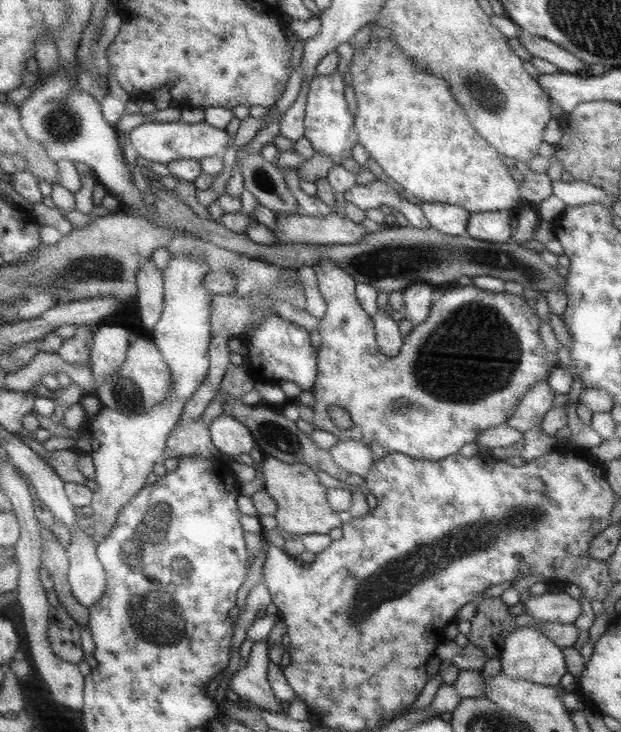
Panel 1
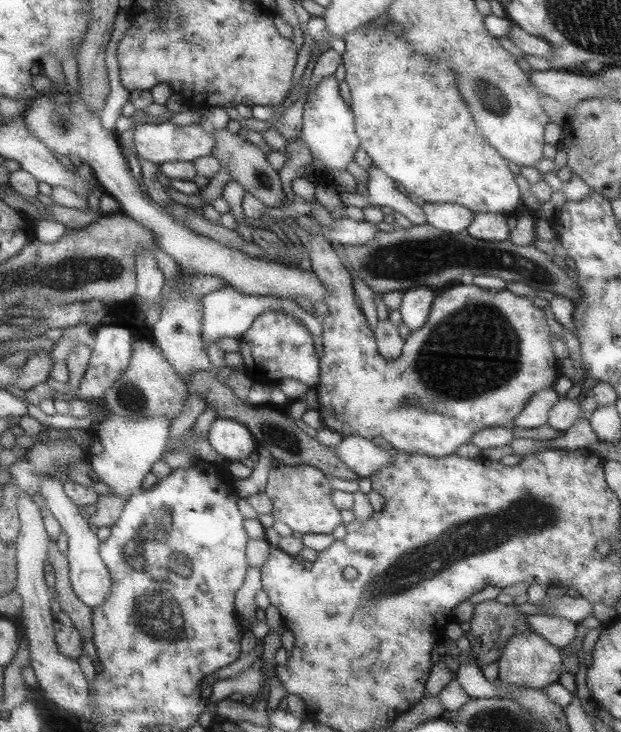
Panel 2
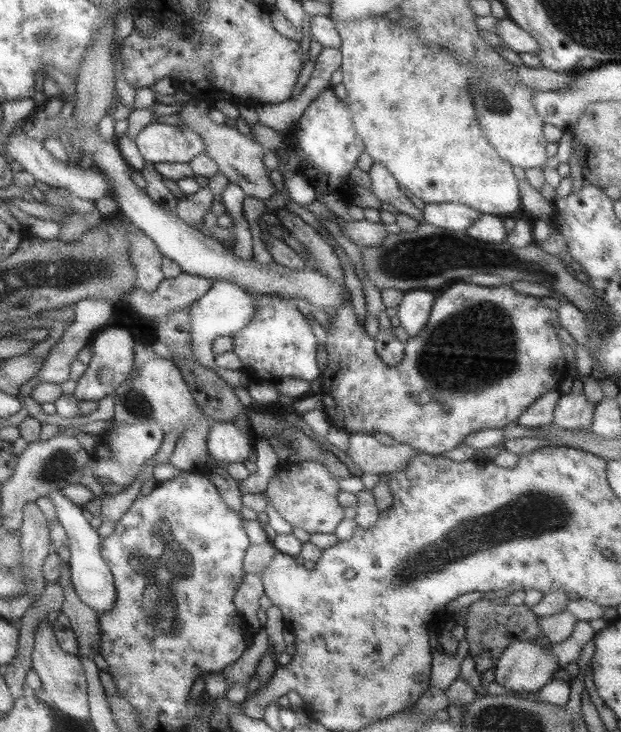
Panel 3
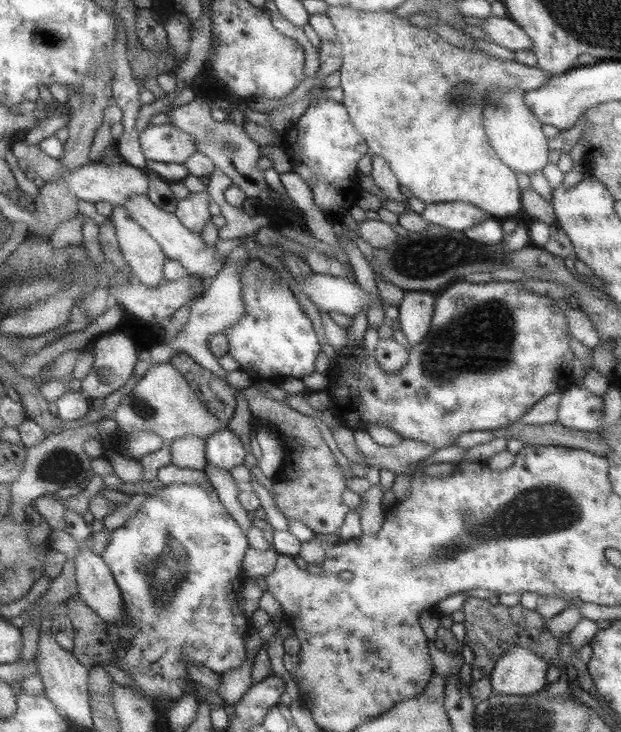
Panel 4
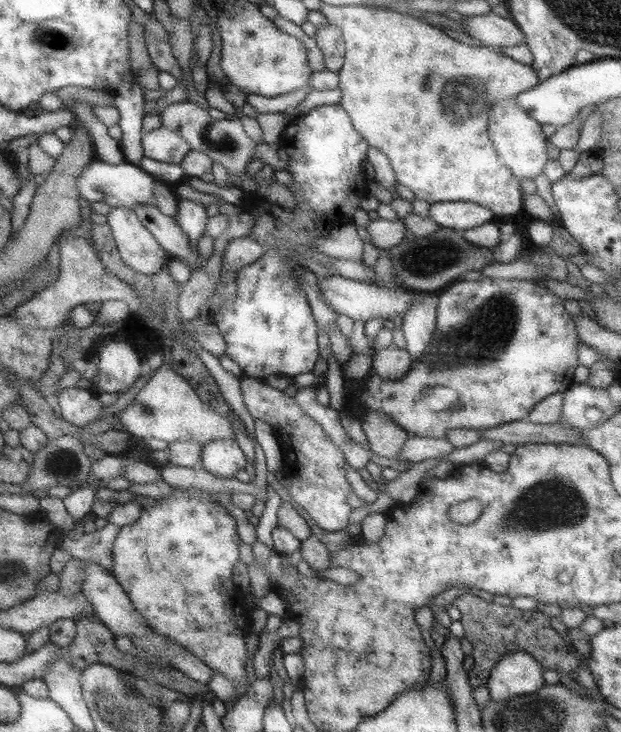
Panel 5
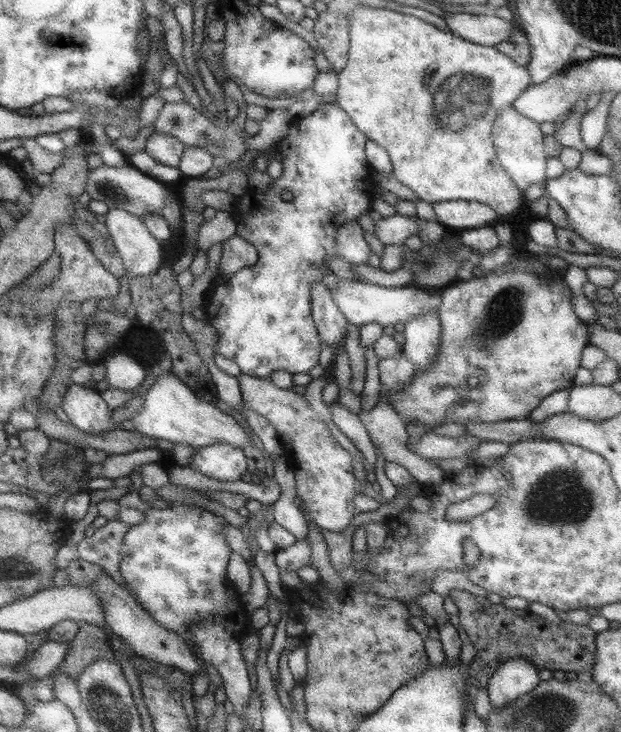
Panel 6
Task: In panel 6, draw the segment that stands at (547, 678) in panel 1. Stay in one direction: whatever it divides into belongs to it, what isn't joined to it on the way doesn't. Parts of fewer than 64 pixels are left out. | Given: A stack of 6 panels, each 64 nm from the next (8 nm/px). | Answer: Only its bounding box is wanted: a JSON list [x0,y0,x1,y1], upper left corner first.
[487,659,541,708]

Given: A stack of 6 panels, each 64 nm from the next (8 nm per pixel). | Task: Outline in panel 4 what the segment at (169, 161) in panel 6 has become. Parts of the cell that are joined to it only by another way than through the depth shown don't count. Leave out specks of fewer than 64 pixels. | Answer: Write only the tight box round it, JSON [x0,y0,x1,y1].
[140,124,196,164]

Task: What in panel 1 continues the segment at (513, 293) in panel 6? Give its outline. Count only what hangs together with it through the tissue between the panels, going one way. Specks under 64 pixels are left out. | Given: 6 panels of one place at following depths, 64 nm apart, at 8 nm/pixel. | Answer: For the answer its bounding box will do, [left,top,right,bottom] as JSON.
[312,260,551,460]

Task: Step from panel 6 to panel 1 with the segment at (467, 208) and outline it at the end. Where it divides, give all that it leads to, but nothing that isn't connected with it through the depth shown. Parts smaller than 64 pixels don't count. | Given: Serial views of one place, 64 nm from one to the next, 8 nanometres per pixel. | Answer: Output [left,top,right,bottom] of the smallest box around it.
[419,202,471,236]

